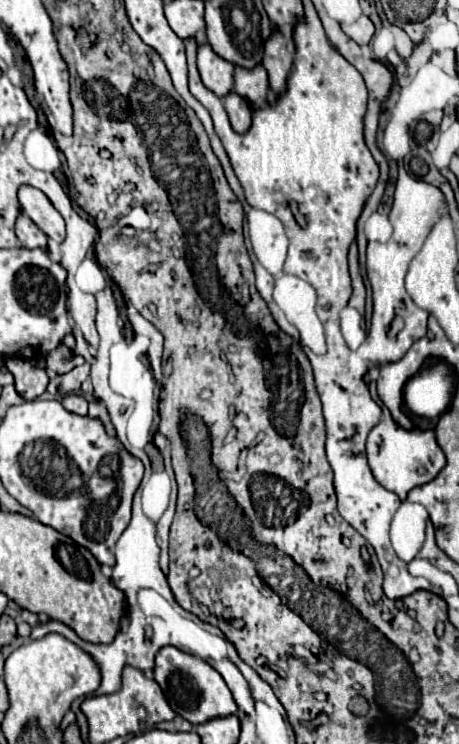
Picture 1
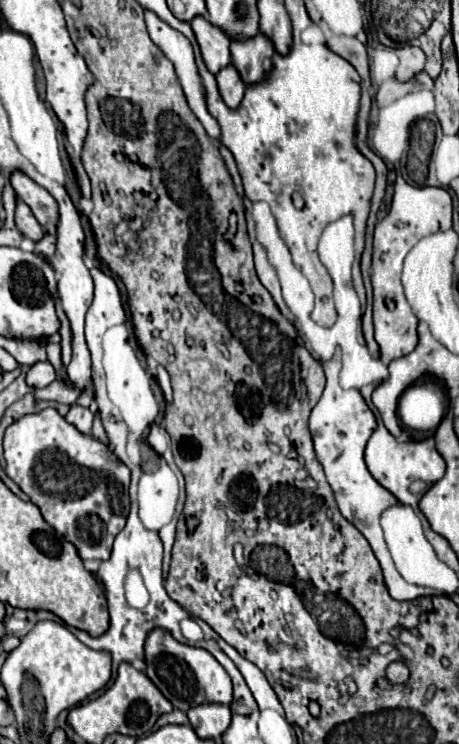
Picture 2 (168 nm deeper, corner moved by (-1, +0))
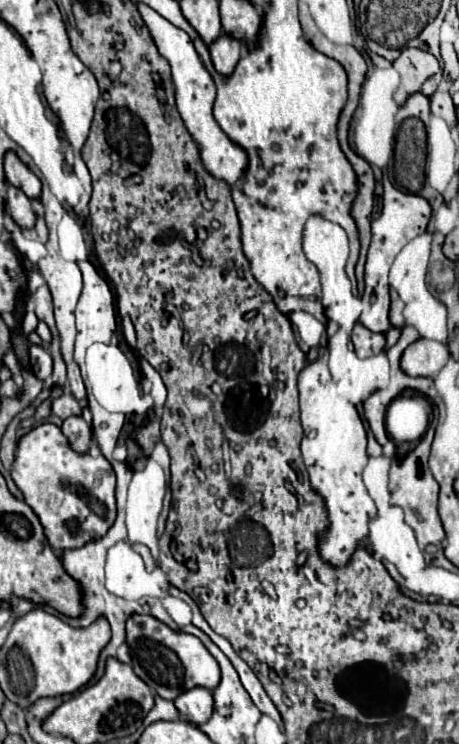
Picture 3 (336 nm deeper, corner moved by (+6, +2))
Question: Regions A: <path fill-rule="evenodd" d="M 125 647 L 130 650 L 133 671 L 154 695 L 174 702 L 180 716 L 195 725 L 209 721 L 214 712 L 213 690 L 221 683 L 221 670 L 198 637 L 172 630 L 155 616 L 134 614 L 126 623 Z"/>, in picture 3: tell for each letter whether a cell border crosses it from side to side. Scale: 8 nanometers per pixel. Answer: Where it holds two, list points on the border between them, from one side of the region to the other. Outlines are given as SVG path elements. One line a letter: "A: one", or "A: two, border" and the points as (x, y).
A: two, border (212, 692), (203, 686), (195, 686), (182, 692), (174, 701)

